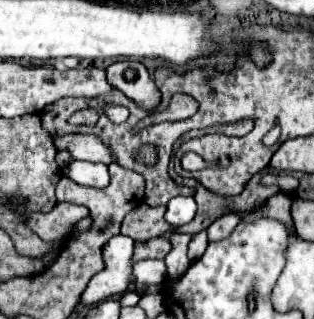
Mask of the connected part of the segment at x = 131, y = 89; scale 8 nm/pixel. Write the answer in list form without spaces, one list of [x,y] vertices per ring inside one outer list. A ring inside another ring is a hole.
[[[121,60],[107,66],[107,80],[139,108],[151,108],[161,98],[155,80],[139,60]]]

